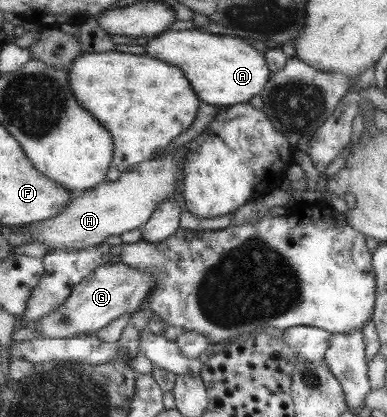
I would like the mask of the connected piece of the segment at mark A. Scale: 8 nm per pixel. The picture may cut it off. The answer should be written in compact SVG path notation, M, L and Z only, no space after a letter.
M169 30L152 38L144 48L146 55L161 59L182 69L201 101L213 106L233 106L248 103L254 95L261 95L272 73L263 53L254 49L246 40L226 36L224 33L222 35L218 35L218 33L212 35L212 33L204 33L204 31Z

